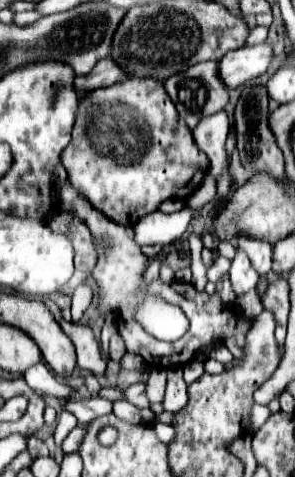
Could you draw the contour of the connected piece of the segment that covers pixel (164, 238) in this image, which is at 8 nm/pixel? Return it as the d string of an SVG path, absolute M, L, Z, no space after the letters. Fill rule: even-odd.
M183 207L181 211L171 215L153 211L133 227L135 241L139 245L169 245L171 241L179 239L185 233L191 215L193 215L191 207Z

